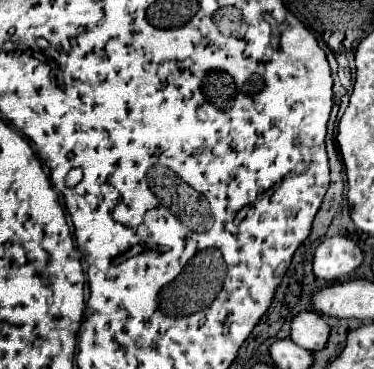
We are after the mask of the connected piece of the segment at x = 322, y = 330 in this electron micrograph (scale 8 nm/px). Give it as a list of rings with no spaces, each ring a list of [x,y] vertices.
[[[301,312],[293,318],[291,340],[305,350],[323,350],[327,346],[331,328],[317,312]]]

